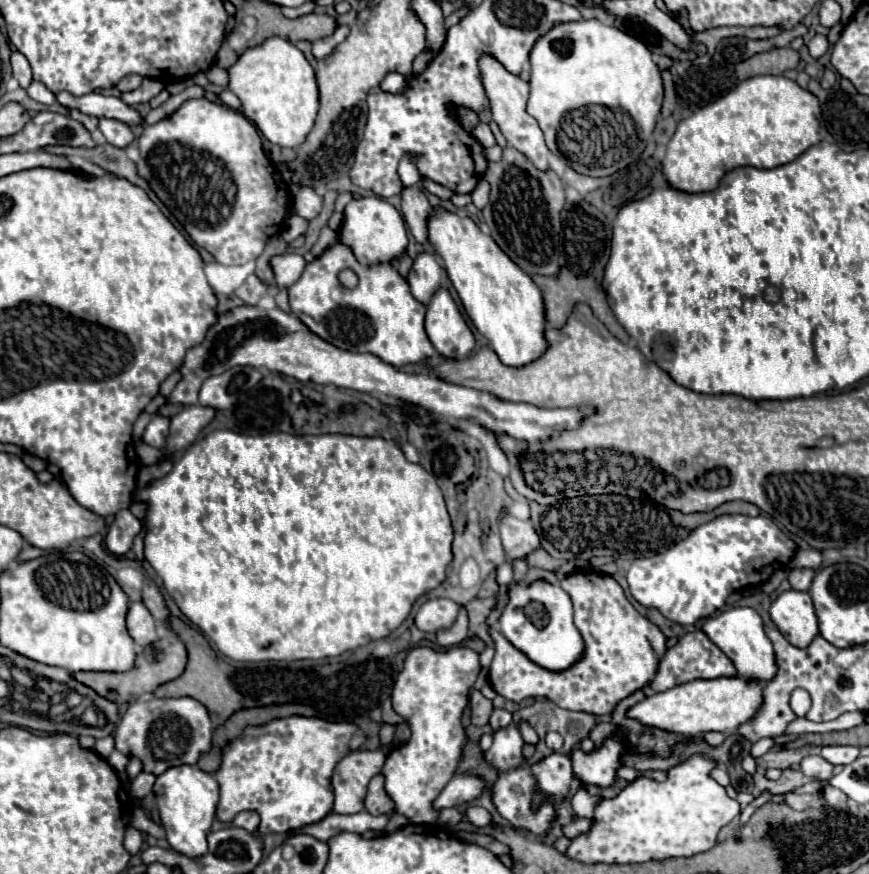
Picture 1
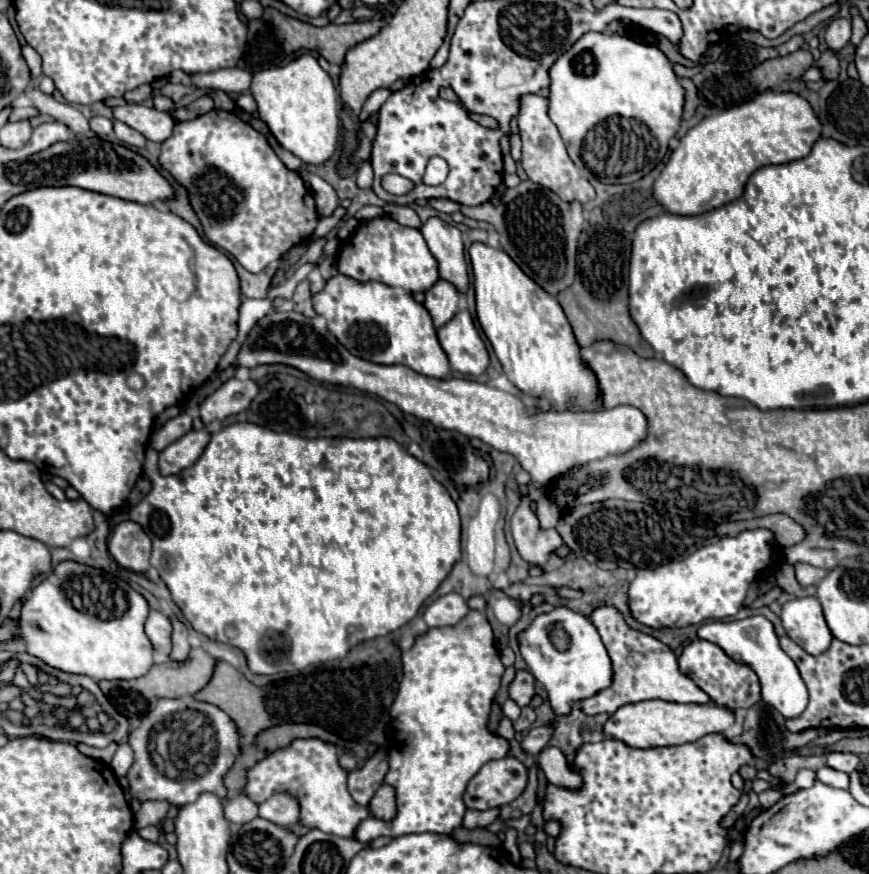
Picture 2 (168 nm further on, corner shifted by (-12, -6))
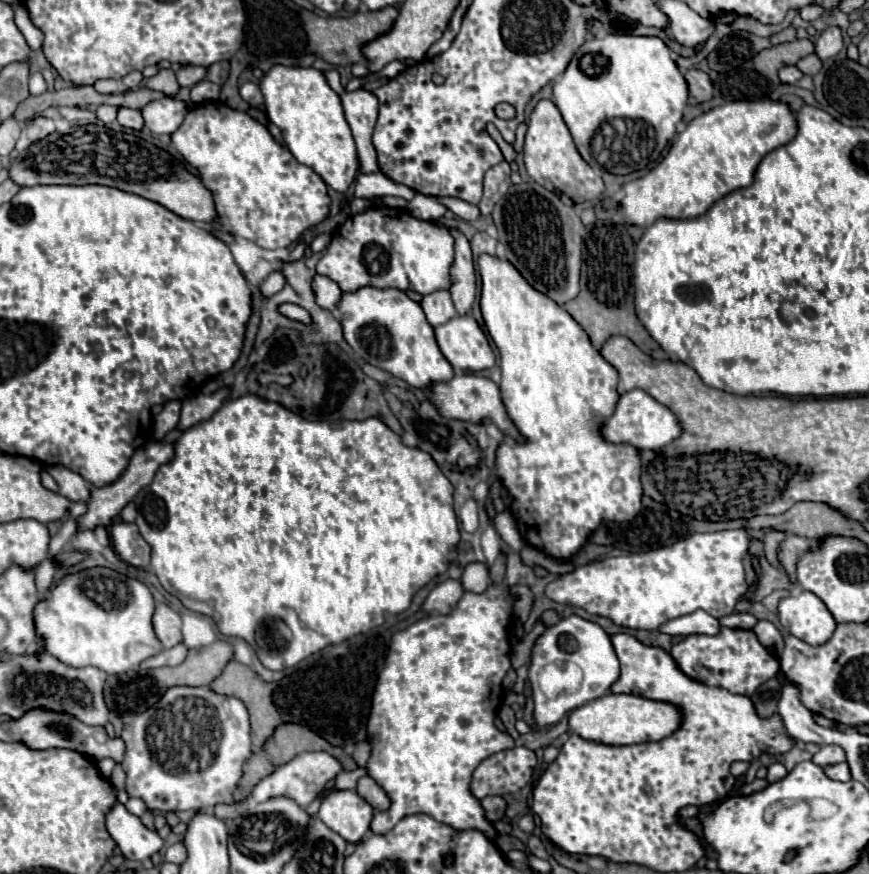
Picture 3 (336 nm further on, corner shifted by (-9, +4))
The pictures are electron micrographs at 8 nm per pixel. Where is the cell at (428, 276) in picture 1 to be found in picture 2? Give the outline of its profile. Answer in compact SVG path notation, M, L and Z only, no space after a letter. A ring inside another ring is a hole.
M439 279L431 289L425 291L423 305L431 313L435 327L441 327L459 311L459 291L453 287L453 283Z

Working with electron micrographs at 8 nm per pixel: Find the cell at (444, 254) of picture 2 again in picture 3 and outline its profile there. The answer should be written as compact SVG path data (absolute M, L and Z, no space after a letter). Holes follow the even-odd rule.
M450 229L456 237L456 259L452 265L452 277L454 285L450 289L454 307L460 315L468 315L472 309L472 303L476 299L476 275L474 275L474 261L472 261L472 251L468 239L456 231Z

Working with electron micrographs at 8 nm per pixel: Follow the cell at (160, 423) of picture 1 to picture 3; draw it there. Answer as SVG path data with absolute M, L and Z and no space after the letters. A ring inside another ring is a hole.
M168 401L154 421L154 437L162 439L168 431L172 431L178 423L178 417L180 417L180 401Z

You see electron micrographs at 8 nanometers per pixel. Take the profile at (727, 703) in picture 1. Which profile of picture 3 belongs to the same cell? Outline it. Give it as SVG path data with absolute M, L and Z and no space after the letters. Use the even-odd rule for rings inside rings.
M606 693L604 697L592 699L570 711L568 727L572 733L586 741L602 745L634 745L644 741L660 741L662 737L674 733L674 729L680 727L680 713L674 709L674 705L666 705L662 701L646 701L644 697Z

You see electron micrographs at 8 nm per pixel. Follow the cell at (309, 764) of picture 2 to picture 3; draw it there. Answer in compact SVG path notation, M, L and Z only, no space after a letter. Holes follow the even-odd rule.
M356 791L330 793L318 811L318 819L348 843L360 843L370 829L374 809Z

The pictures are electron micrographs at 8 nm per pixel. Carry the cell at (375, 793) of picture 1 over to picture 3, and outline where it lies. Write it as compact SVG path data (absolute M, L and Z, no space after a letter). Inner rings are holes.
M364 775L364 777L358 779L356 791L358 791L358 795L362 799L366 799L378 811L386 811L390 807L390 799L386 797L384 789L372 777L368 777L368 775Z

